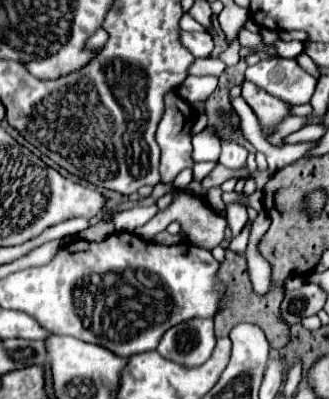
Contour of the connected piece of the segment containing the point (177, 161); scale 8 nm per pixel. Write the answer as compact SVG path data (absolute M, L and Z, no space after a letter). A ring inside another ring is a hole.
M177 93L165 95L165 109L157 125L157 145L161 147L161 181L171 183L179 171L193 167L191 139L197 111Z

